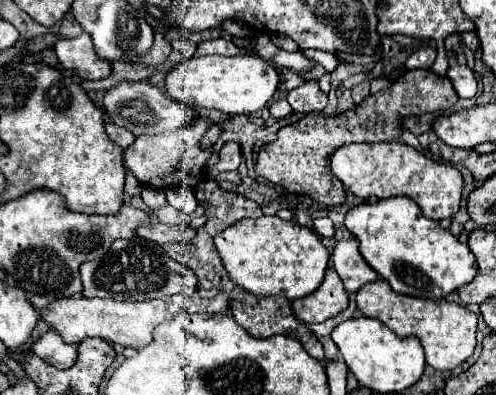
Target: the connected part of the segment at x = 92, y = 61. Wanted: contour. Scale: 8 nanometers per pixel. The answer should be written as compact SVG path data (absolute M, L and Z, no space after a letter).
M81 34L73 40L61 38L55 44L55 52L63 68L73 70L83 80L101 80L111 74L111 62L97 56L89 34Z

